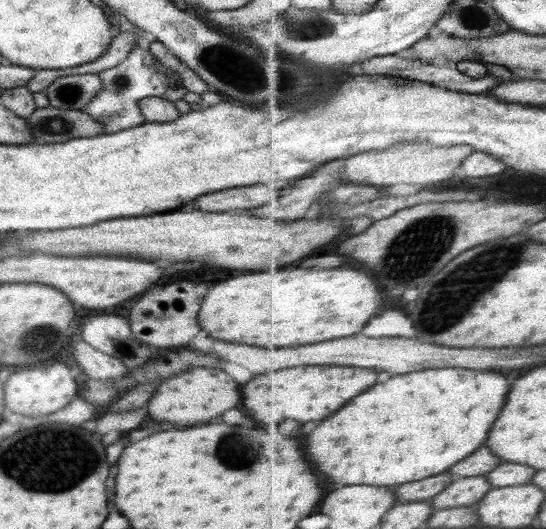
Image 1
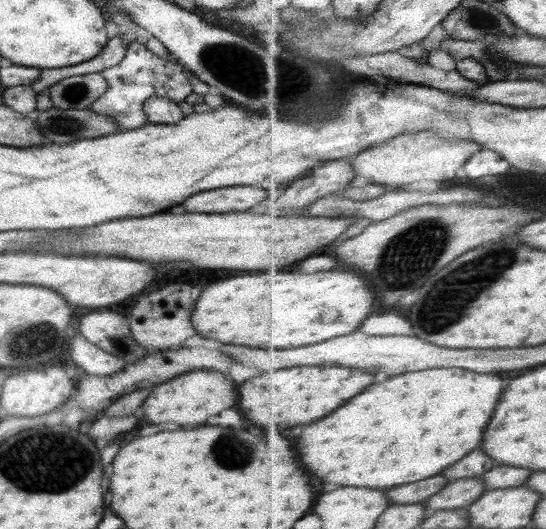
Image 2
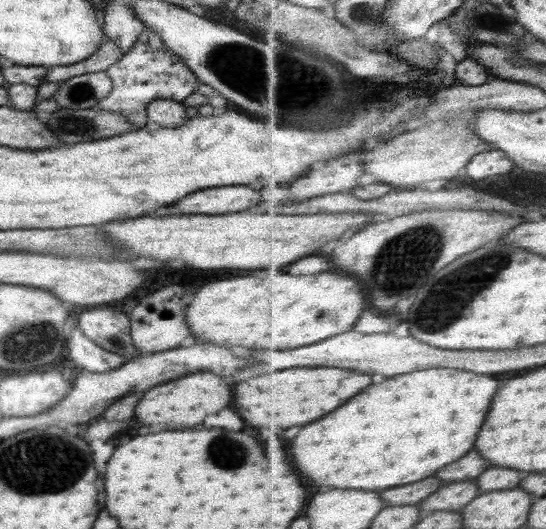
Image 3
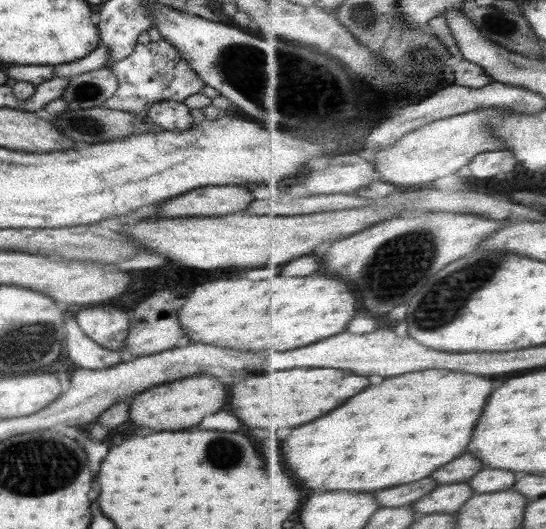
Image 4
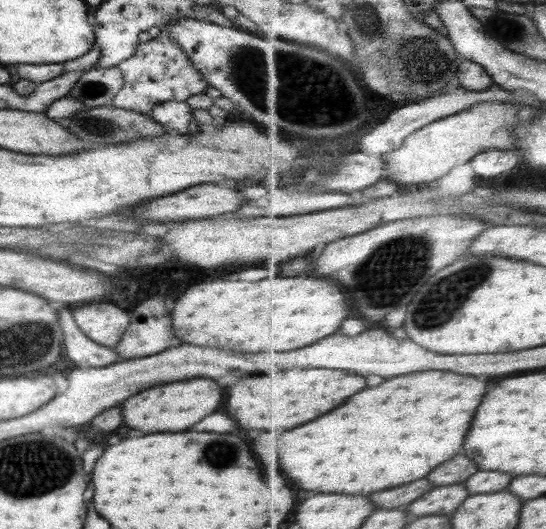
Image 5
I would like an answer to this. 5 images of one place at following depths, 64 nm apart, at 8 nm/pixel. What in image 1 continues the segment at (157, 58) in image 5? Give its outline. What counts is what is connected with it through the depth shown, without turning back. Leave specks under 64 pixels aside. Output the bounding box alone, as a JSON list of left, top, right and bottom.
[82,46,187,134]

